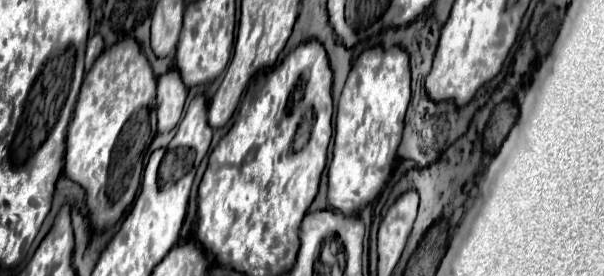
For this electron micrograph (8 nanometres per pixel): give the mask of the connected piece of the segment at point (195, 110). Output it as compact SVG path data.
M196 95L190 101L186 115L182 117L182 121L178 125L174 139L170 141L170 147L178 147L178 143L190 143L190 149L194 149L194 153L196 153L194 165L198 165L202 161L202 157L206 155L210 141L212 141L212 129L206 121L206 113L208 113L206 97Z

